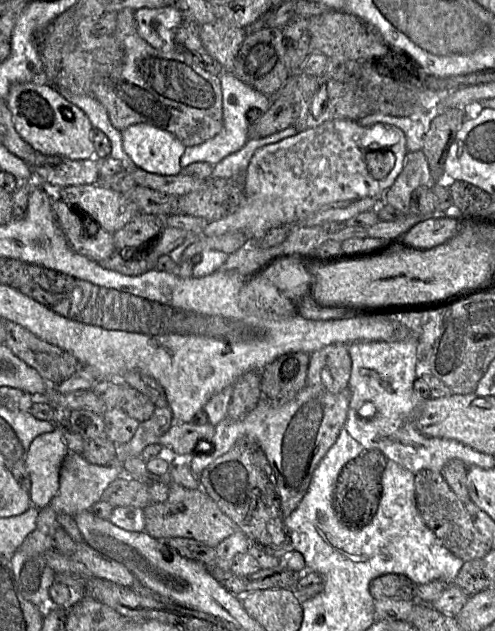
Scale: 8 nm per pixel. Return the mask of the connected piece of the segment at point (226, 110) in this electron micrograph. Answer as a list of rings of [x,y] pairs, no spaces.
[[[223,72],[219,77],[222,89],[223,128],[215,137],[204,143],[186,147],[180,158],[182,169],[194,162],[206,162],[214,166],[228,155],[240,150],[248,140],[247,110],[256,107],[264,113],[271,106],[273,98],[241,82],[232,73]]]

